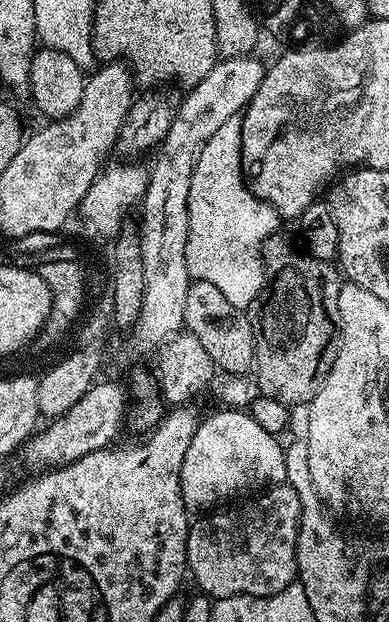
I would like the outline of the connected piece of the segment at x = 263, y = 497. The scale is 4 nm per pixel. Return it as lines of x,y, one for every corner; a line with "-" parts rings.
287,482
269,487
227,509
201,514
191,520
188,528
187,574
213,601
235,595
276,595
293,586
298,579
296,546
299,524
298,493
294,493

